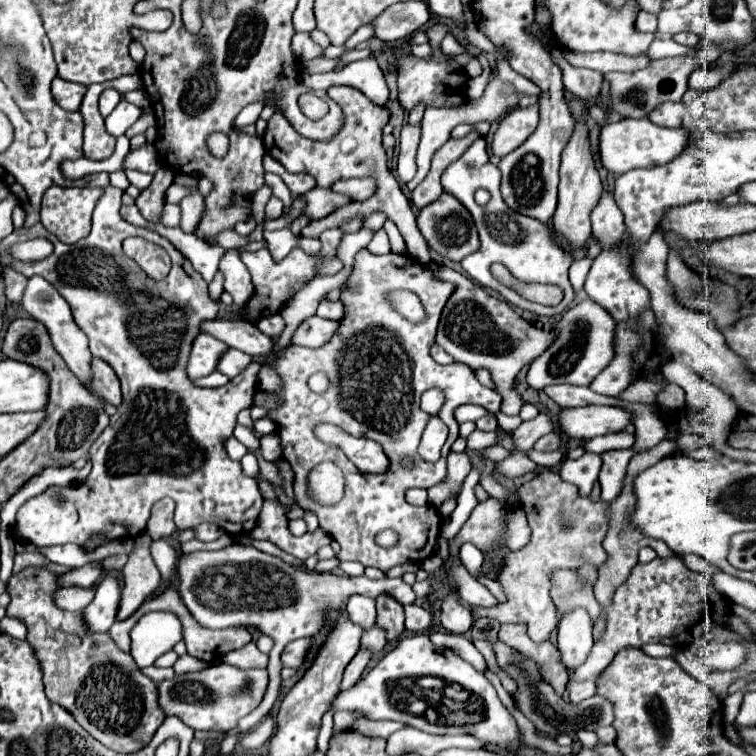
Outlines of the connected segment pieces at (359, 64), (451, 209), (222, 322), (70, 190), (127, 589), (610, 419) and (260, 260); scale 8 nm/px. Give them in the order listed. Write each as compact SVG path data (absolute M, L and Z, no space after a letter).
M375 58L349 62L337 70L335 76L302 74L301 81L305 86L315 90L326 90L333 85L353 86L361 90L373 104L379 104L379 106L385 106L389 100L389 88Z
M443 192L441 198L435 200L433 204L425 206L423 210L419 210L417 226L419 226L419 232L423 234L423 238L427 240L429 248L433 248L435 252L439 252L441 256L445 256L445 258L449 258L453 262L461 262L465 256L469 256L469 254L479 250L479 236L477 236L477 228L473 224L473 218L447 192Z
M225 318L205 320L201 324L201 334L211 334L217 340L225 342L227 346L237 348L251 356L269 356L273 350L273 340L261 334L251 322L245 320L237 320L237 322Z
M53 186L45 192L41 202L41 222L61 242L75 244L85 238L91 230L91 214L97 200L103 196L103 188L75 188L75 186Z
M137 538L135 548L125 564L125 586L121 588L121 600L117 620L127 620L159 586L159 570L149 552L151 540Z
M583 406L559 410L559 430L569 438L585 440L601 434L621 432L631 424L631 416L623 408L613 406Z
M261 248L257 252L243 252L241 254L243 264L247 266L253 284L255 284L255 294L251 296L251 300L241 306L239 310L235 310L241 318L245 320L259 320L265 312L281 312L285 308L285 304L291 300L291 288L299 290L305 282L309 282L313 278L313 268L315 268L315 260L317 256L307 256L301 248L293 248L281 262L273 262L271 254L267 248Z

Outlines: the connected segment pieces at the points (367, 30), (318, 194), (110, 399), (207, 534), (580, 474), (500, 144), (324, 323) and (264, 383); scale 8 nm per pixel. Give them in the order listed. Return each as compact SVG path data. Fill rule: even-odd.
M367 24L365 26L360 27L354 34L345 42L345 50L349 52L349 50L353 50L357 44L361 41L368 40L369 38L374 36L374 30L371 28L371 24Z
M311 188L309 192L299 196L305 202L303 208L303 216L307 216L309 220L319 220L329 216L333 210L349 204L349 200L345 200L345 196L337 196L333 190L329 188Z
M99 358L91 360L91 382L89 382L87 390L91 394L97 394L107 404L113 404L113 406L121 404L119 380L117 380L113 368L109 368L109 364L105 364Z
M203 524L203 526L197 526L197 528L193 528L195 532L197 532L197 540L203 542L211 542L217 540L223 532L219 530L219 528L215 528L213 524Z
M585 452L577 460L565 460L559 468L559 474L565 482L575 484L581 496L589 496L589 492L597 480L599 468L601 468L601 456L593 454L593 452Z
M537 104L529 106L529 108L515 108L511 110L501 122L499 128L495 132L491 150L497 156L505 156L509 152L513 152L515 148L519 148L537 128L539 122L539 110Z
M309 316L305 318L297 330L291 336L291 344L295 346L309 346L309 348L317 348L321 344L325 344L325 340L329 340L329 336L333 336L333 332L337 330L337 322L333 320L323 320L319 316Z
M264 364L257 375L257 387L262 391L274 392L281 388L281 379L268 365Z

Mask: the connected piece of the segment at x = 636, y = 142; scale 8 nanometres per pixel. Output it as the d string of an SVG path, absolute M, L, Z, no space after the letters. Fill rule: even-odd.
M623 118L601 128L599 156L603 168L607 168L613 174L625 174L633 168L667 164L669 160L681 154L681 148L685 148L687 142L689 142L689 132L685 128L661 128L655 126L649 118L641 118L641 120Z

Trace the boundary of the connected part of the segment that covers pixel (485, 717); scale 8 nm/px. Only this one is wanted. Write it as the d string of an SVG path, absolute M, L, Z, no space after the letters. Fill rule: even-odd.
M417 634L401 640L365 678L361 678L353 688L341 690L329 706L331 712L359 712L367 720L395 720L431 734L471 734L483 742L497 742L497 746L511 748L519 742L521 732L515 724L515 718L497 698L493 684L479 674L469 662L453 654L449 648L437 648L427 640L427 634ZM434 676L447 683L458 683L467 692L473 692L467 704L457 704L447 700L443 694L431 690L421 690L413 680Z

